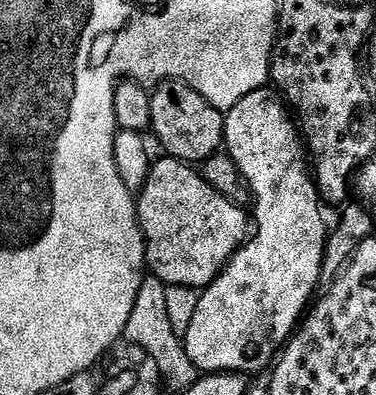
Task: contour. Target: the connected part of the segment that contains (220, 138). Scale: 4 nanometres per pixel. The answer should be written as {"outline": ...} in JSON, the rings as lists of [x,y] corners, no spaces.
{"outline":[[[160,81],[150,90],[151,128],[163,144],[162,152],[168,157],[178,157],[188,163],[202,163],[225,145],[225,117],[208,98],[190,89],[182,81]]]}

